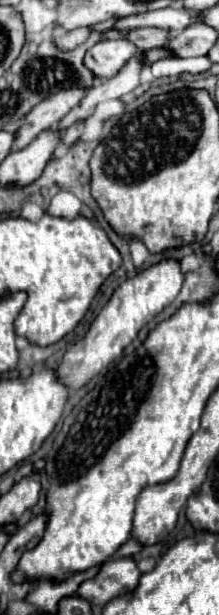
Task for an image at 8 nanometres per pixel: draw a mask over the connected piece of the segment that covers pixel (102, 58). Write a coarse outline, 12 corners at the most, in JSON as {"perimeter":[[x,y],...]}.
{"perimeter":[[100,40],[84,64],[98,78],[112,78],[142,50],[128,40]]}

